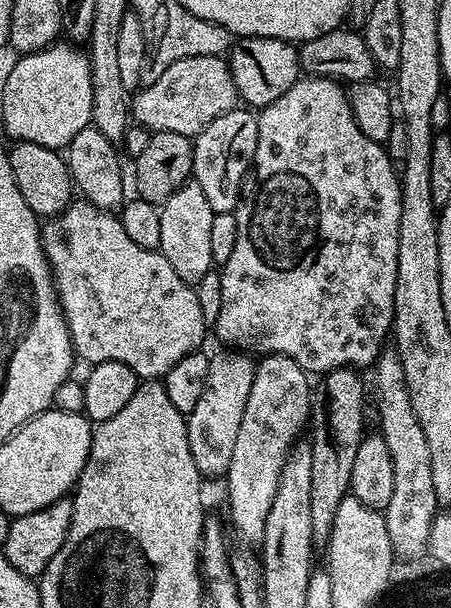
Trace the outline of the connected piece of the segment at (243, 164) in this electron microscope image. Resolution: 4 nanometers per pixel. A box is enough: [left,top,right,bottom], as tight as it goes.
[192,107,258,213]

